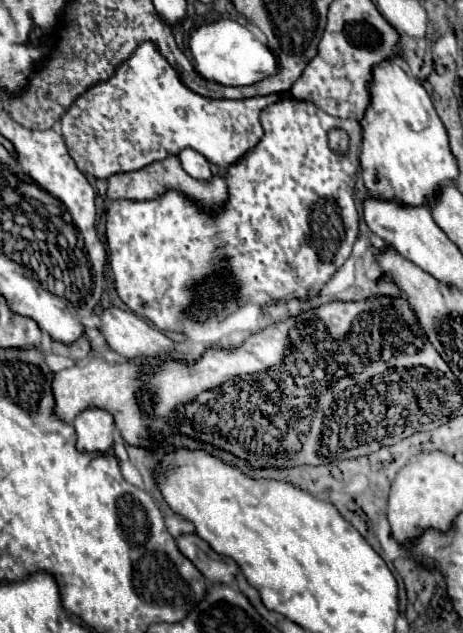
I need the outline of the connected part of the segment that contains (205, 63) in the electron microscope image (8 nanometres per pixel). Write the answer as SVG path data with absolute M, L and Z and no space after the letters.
M231 19L197 27L189 39L189 47L195 59L197 73L221 85L233 85L233 87L253 85L265 77L275 75L281 69L279 57L275 57L275 53L271 53L271 49L265 43L261 43L247 27Z

